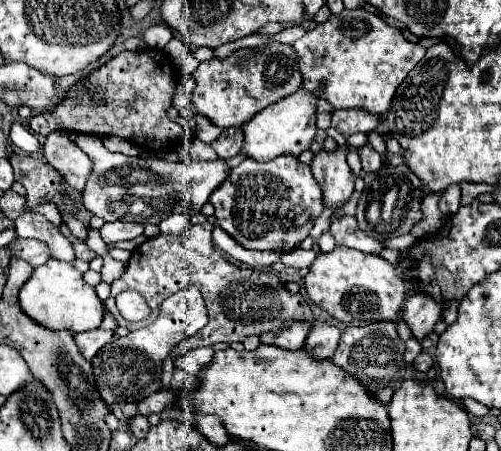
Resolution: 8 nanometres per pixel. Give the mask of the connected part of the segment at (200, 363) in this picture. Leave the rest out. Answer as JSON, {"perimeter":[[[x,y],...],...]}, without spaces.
{"perimeter":[[[205,346],[205,348],[195,348],[195,350],[191,350],[185,358],[177,360],[177,366],[181,366],[185,372],[197,376],[199,370],[201,370],[207,362],[211,362],[211,358],[213,358],[213,348],[209,348],[209,346]]]}

